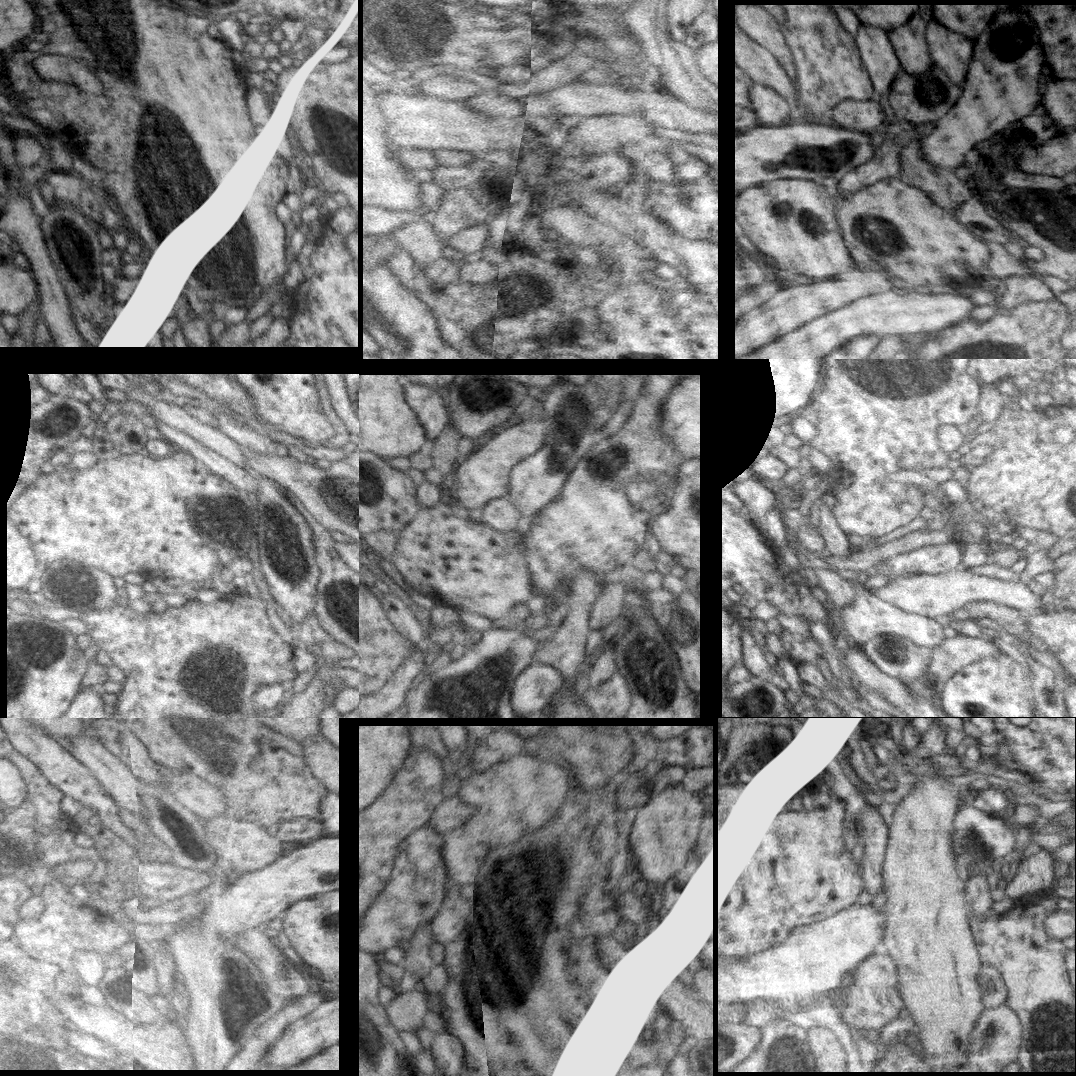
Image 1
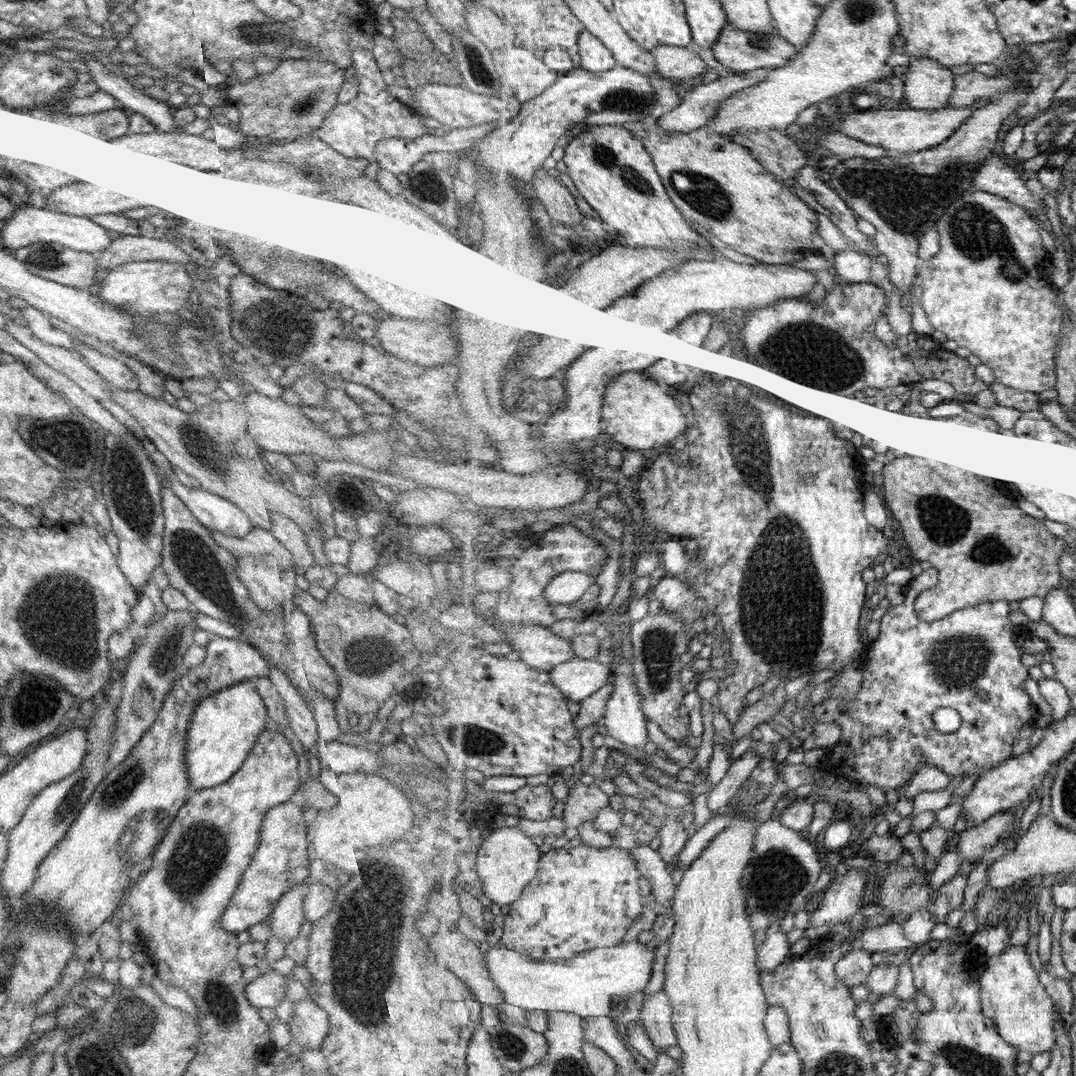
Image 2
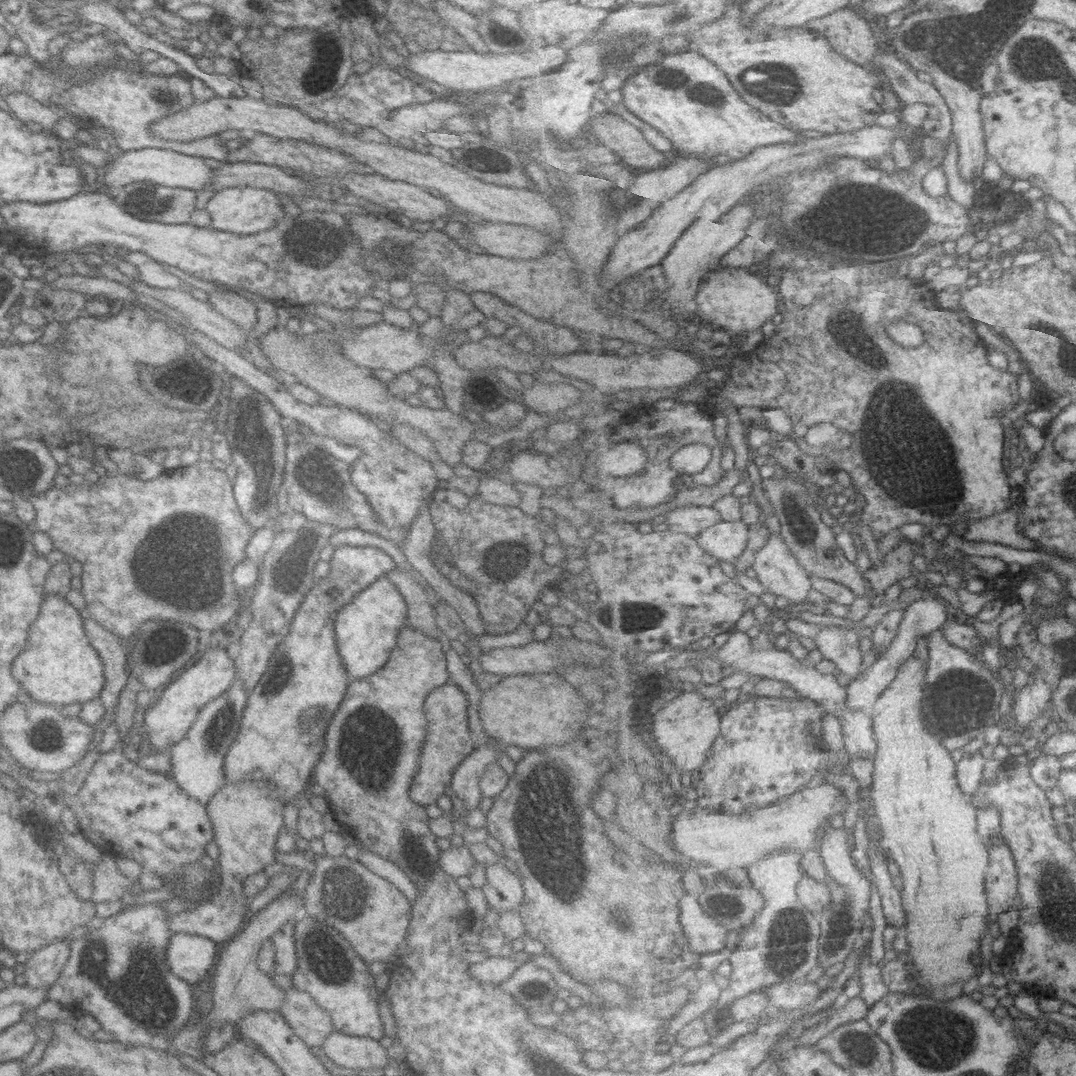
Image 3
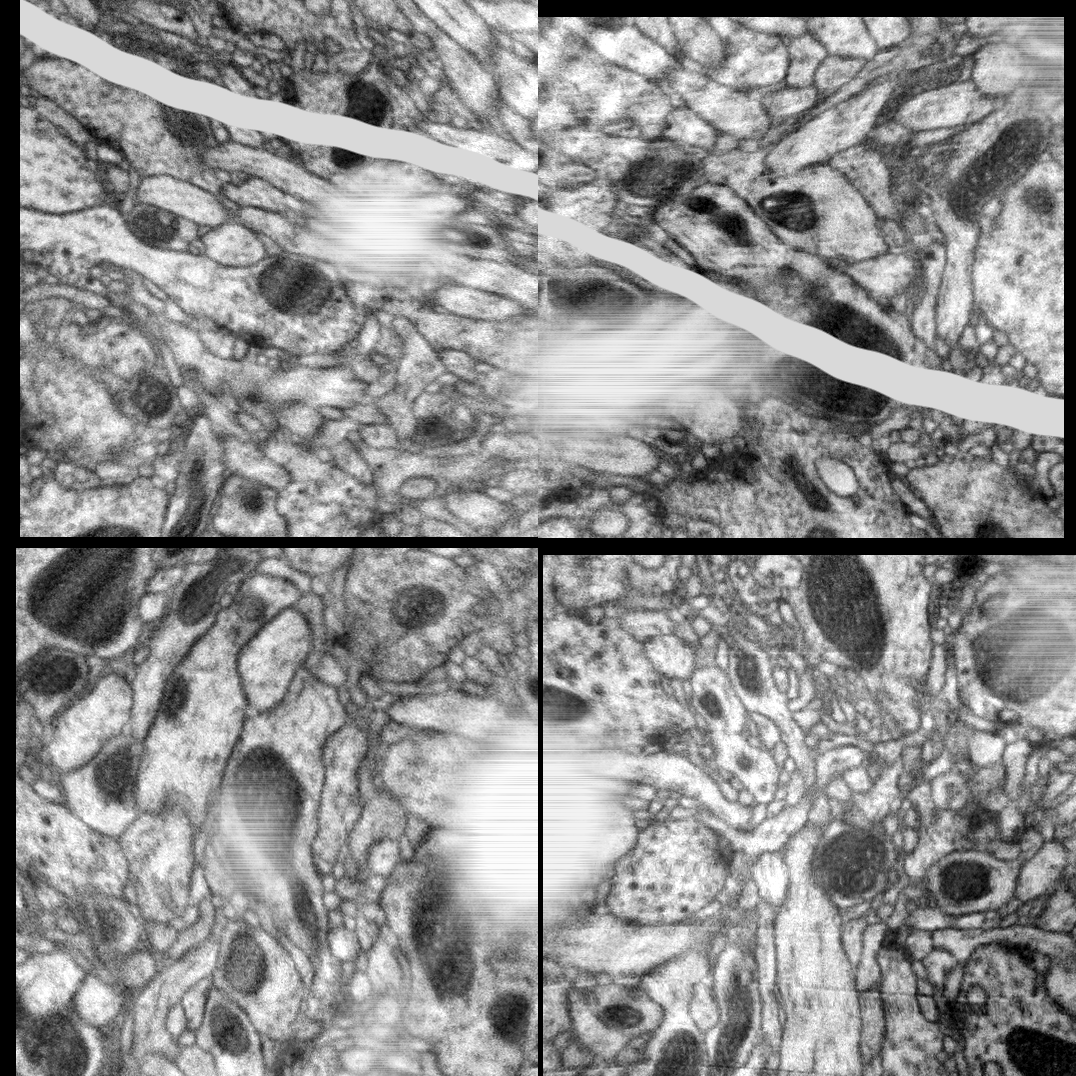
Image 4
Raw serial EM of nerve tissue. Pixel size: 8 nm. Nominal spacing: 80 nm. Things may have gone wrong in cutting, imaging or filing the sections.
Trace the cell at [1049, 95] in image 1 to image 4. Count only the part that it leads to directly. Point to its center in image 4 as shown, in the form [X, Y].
[1000, 69]

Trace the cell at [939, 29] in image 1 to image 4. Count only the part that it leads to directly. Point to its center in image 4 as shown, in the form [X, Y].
[890, 27]

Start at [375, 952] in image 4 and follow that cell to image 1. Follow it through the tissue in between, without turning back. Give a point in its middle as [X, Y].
[447, 1052]

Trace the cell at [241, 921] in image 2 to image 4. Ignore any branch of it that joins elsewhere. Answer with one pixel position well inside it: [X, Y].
[339, 805]

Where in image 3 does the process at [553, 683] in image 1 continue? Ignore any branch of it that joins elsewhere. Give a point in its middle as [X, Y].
[189, 957]

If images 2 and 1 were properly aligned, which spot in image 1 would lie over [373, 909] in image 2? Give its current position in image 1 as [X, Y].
[514, 916]

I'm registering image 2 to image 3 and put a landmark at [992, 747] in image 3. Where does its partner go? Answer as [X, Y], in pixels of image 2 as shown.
[797, 937]

